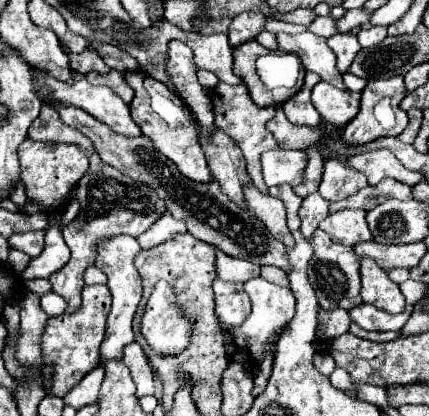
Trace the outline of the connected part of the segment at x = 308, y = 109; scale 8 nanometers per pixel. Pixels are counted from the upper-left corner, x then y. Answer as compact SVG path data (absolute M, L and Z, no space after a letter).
M302 87L300 95L294 95L292 99L288 99L288 103L284 103L282 109L284 109L288 121L292 121L294 125L308 125L308 127L320 125L320 115L310 101L308 87Z

